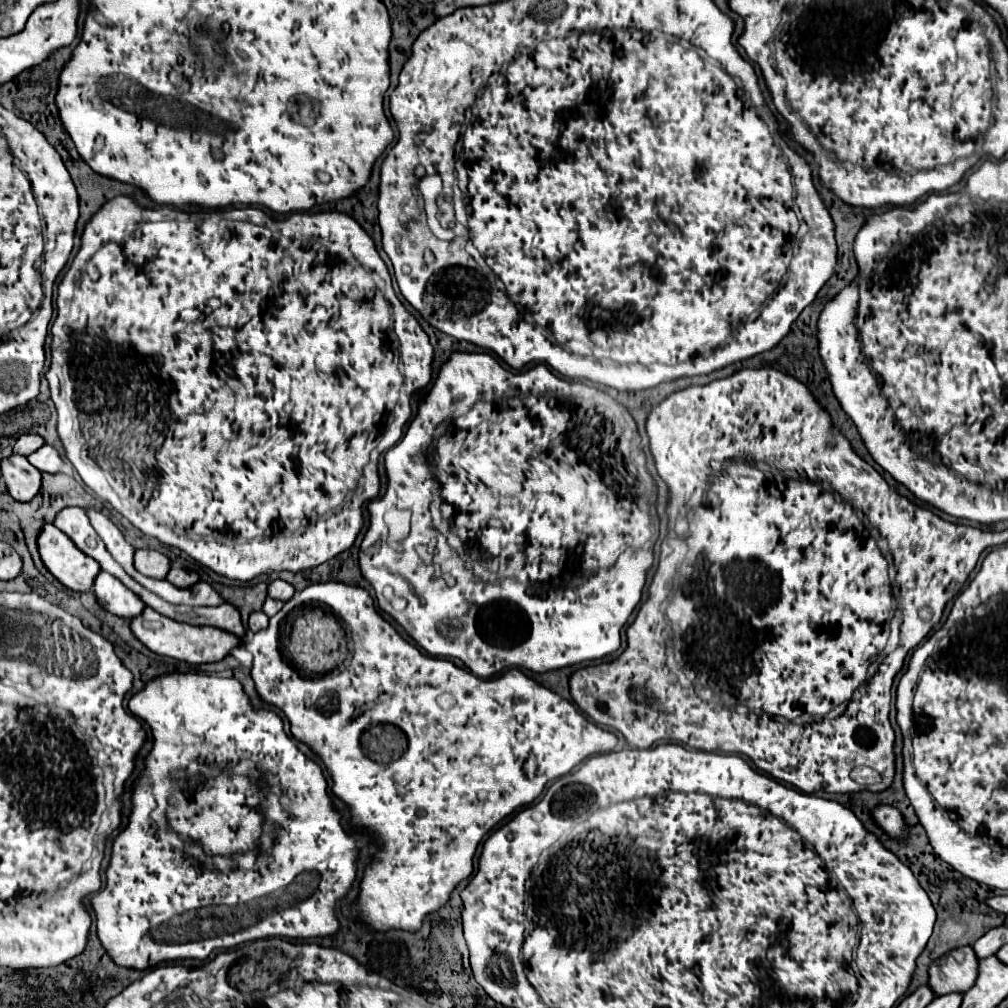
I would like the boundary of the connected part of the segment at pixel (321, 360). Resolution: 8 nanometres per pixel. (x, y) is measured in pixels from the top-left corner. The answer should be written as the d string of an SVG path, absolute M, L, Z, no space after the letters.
M129 197L107 201L87 223L81 237L81 249L59 285L57 319L51 327L53 359L45 377L57 407L57 431L65 445L67 459L89 489L101 499L107 499L117 513L127 517L145 535L185 551L201 565L229 579L249 581L269 571L303 571L333 559L355 543L363 525L361 505L379 493L379 457L400 441L403 425L411 415L409 399L431 379L433 347L429 337L391 289L389 295L383 295L383 287L387 287L383 281L387 279L387 267L379 257L373 239L353 217L338 211L294 212L283 221L275 221L257 209L179 213L171 209L141 209Z

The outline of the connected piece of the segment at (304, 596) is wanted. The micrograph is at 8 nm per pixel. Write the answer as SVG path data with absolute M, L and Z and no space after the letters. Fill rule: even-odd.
M329 581L329 583L315 583L315 585L309 585L307 589L303 589L301 593L297 593L291 601L285 603L285 607L269 621L269 629L267 633L261 631L261 633L255 633L251 637L251 641L245 643L245 649L249 653L253 653L253 669L251 669L251 677L257 685L257 691L261 695L261 699L265 699L267 703L279 707L289 723L291 723L291 733L309 743L315 753L323 759L323 763L327 765L329 769L329 775L333 779L333 793L345 801L351 809L351 823L357 825L357 827L365 827L369 829L369 833L375 833L379 835L379 841L383 845L381 853L379 853L379 861L365 871L365 877L361 881L361 895L359 895L359 901L355 907L351 907L347 911L349 917L357 917L361 921L365 921L371 929L377 929L377 931L387 931L387 929L405 929L405 931L417 931L421 927L421 919L427 915L427 913L433 913L437 911L441 905L445 905L445 901L449 899L449 893L453 891L453 887L464 879L467 879L471 873L473 873L473 855L477 851L477 845L483 841L483 837L497 825L501 823L507 815L511 815L515 809L523 807L523 805L529 805L533 803L543 787L553 781L553 779L559 779L563 775L567 775L569 771L573 771L581 761L585 761L587 757L591 755L597 755L597 753L607 753L607 751L613 751L617 747L617 737L607 731L607 729L601 729L599 725L587 721L587 717L583 717L579 711L575 711L575 705L569 703L567 699L561 699L559 695L555 695L553 691L549 691L547 687L535 683L533 679L529 679L527 675L523 675L519 669L509 669L505 671L501 677L497 679L477 679L473 673L465 671L465 669L459 669L455 667L451 661L447 659L437 659L437 657L431 657L431 655L425 655L421 653L417 647L409 645L395 629L389 621L385 621L377 611L375 611L375 605L373 605L373 599L371 595L361 589L361 587L353 587L353 585L345 585L345 583L337 583L337 581ZM309 601L317 601L317 603L325 603L331 611L335 611L343 621L345 625L351 629L351 639L355 643L353 647L353 657L351 657L351 663L347 667L343 667L341 671L335 669L323 677L317 677L317 679L309 679L309 677L299 677L299 673L289 667L285 661L283 661L283 655L279 651L279 637L277 637L277 631L271 631L271 629L277 629L279 623L285 619L287 611L293 611L295 607L301 607L303 603L309 603ZM529 755L535 755L535 761L537 761L537 771L535 771L535 777L529 779L525 773L523 773L523 765L527 761Z

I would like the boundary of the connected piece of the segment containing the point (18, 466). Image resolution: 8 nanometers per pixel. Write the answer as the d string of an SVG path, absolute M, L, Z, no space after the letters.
M11 455L1 461L1 479L7 483L9 495L15 501L31 501L39 493L41 477L43 473L31 467L23 455Z

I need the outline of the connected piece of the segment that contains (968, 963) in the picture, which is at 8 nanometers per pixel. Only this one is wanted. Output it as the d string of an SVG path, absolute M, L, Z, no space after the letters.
M959 947L941 955L929 969L929 987L935 995L969 991L979 975L979 959L973 947Z

